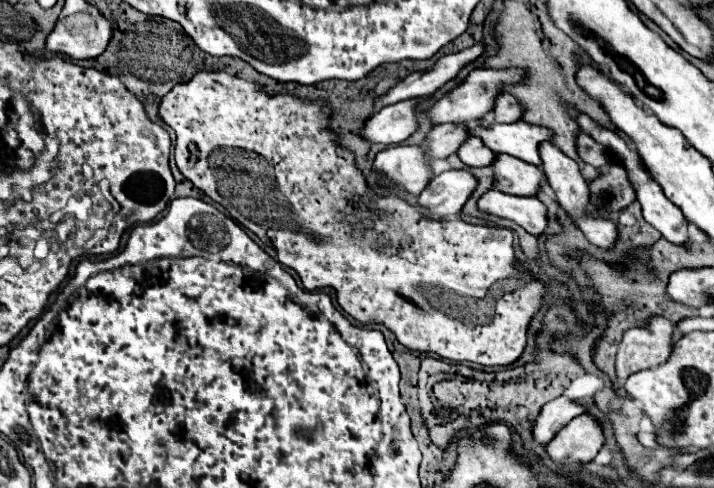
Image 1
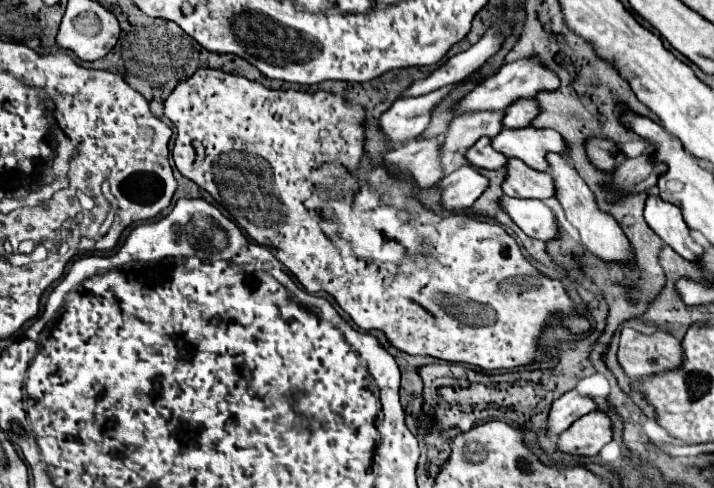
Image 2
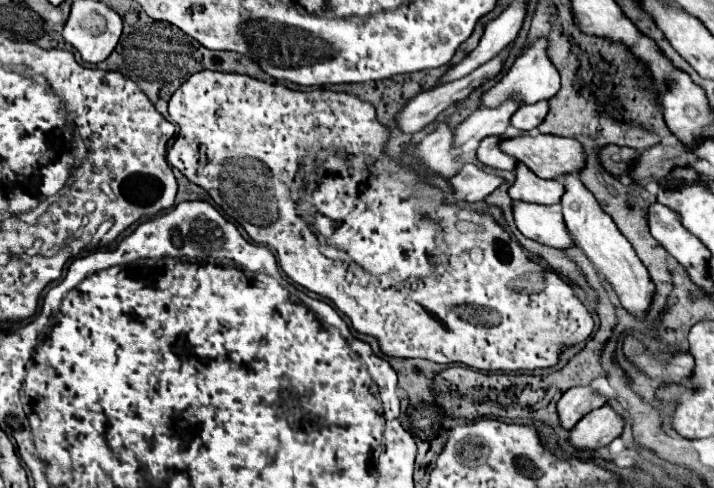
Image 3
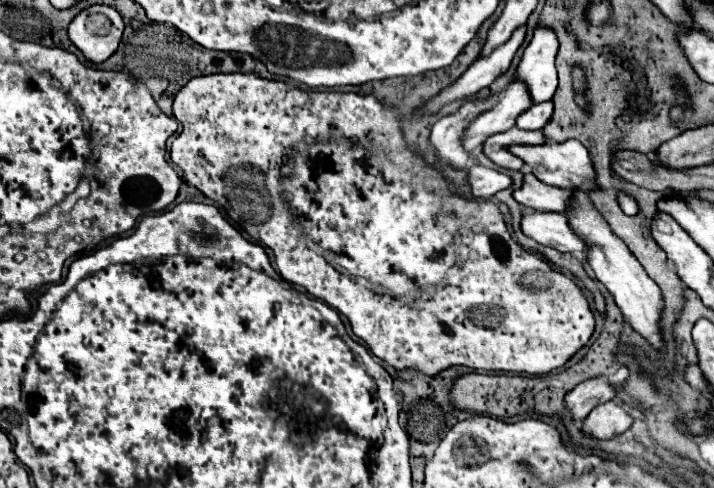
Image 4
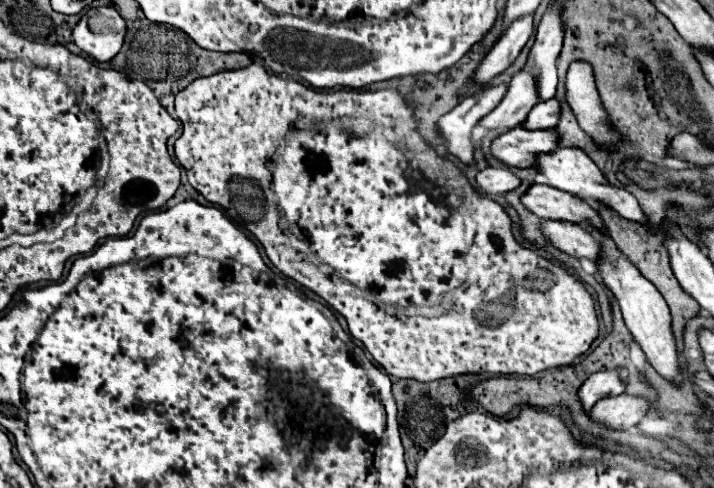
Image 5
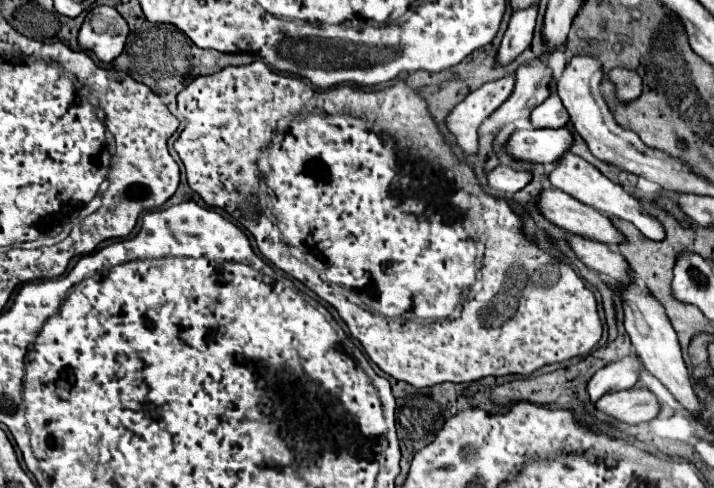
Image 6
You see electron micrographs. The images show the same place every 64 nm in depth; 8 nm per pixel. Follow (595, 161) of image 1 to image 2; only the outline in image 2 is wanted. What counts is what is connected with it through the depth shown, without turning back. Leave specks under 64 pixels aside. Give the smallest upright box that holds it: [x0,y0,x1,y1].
[586,138,620,172]

